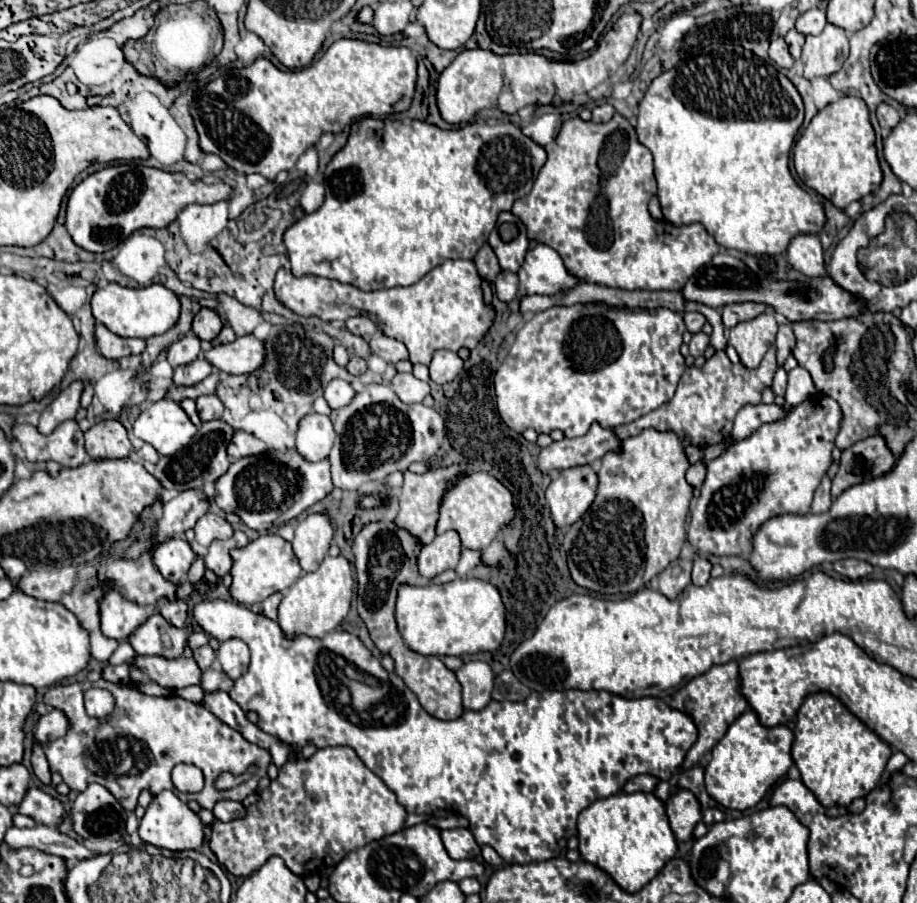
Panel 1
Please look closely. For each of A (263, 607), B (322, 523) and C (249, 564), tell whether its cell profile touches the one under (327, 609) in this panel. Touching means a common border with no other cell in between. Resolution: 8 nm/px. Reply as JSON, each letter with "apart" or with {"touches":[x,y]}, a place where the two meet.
{"A":{"touches":[278,606]},"B":{"touches":[318,566]},"C":{"touches":[293,583]}}

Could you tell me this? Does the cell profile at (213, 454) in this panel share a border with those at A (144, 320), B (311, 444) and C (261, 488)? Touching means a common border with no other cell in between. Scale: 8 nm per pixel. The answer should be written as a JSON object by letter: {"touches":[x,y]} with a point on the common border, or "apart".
{"A":"apart","B":"apart","C":{"touches":[224,472]}}

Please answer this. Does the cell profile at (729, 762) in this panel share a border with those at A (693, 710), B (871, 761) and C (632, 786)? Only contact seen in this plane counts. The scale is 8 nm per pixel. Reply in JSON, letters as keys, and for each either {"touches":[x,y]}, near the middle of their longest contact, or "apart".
{"A":{"touches":[727,729]},"B":{"touches":[791,747]},"C":"apart"}

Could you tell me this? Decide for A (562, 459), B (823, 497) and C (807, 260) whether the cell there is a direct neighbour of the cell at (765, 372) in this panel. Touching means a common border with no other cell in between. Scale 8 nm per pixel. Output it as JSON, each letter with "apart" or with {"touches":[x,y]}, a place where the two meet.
{"A":{"touches":[615,435]},"B":"apart","C":"apart"}

